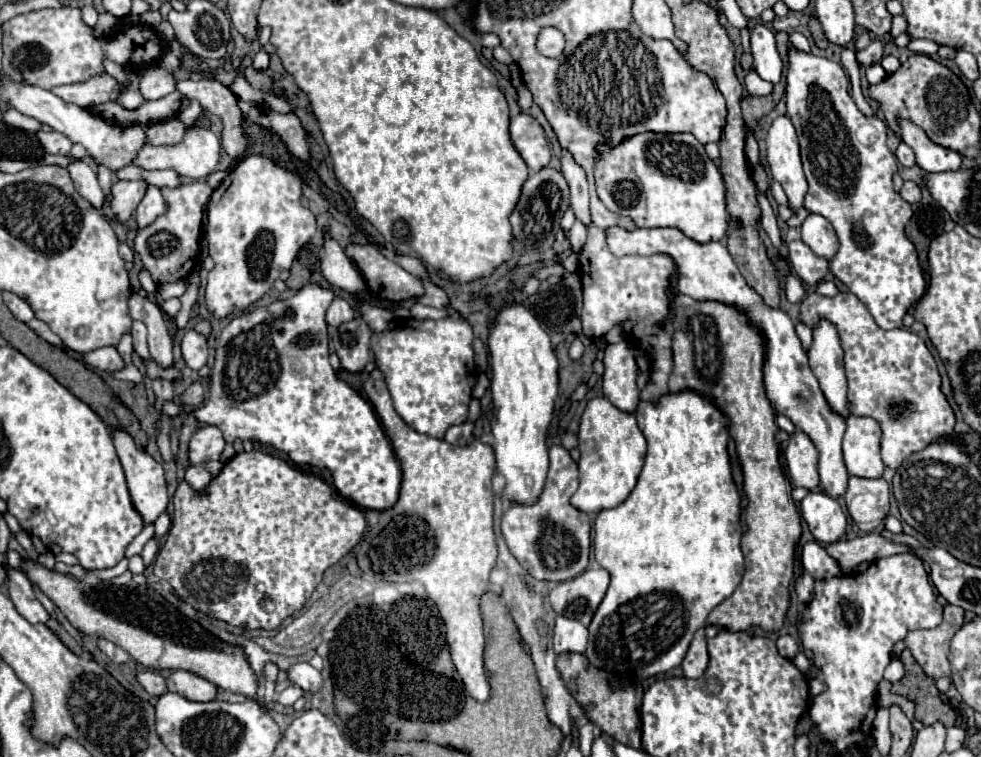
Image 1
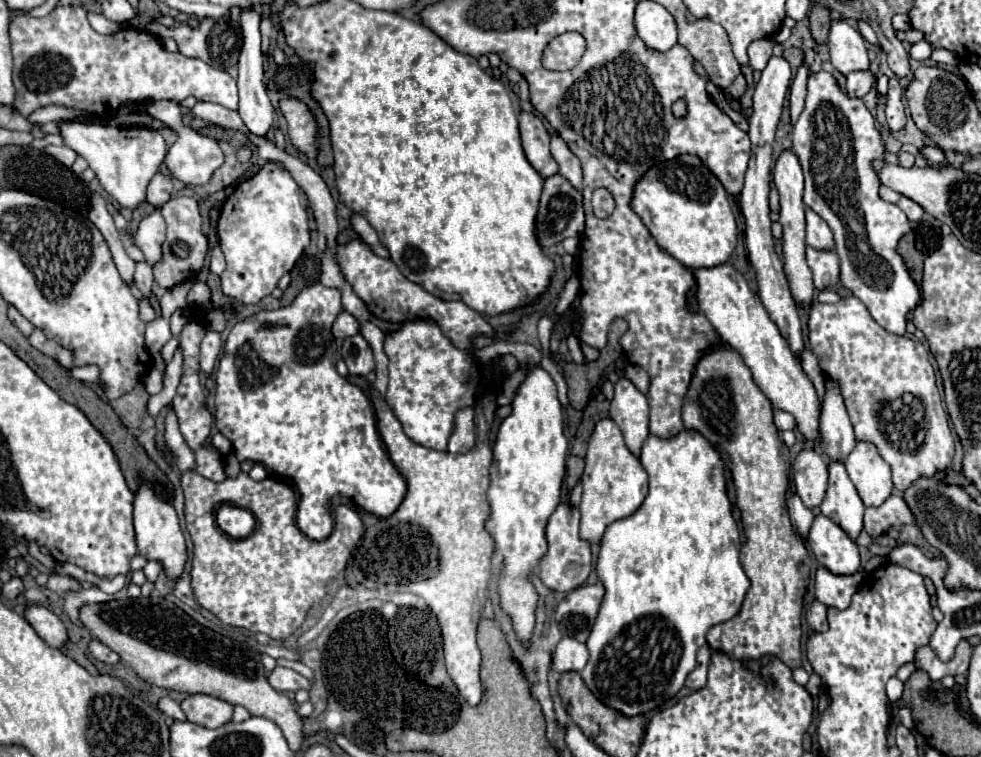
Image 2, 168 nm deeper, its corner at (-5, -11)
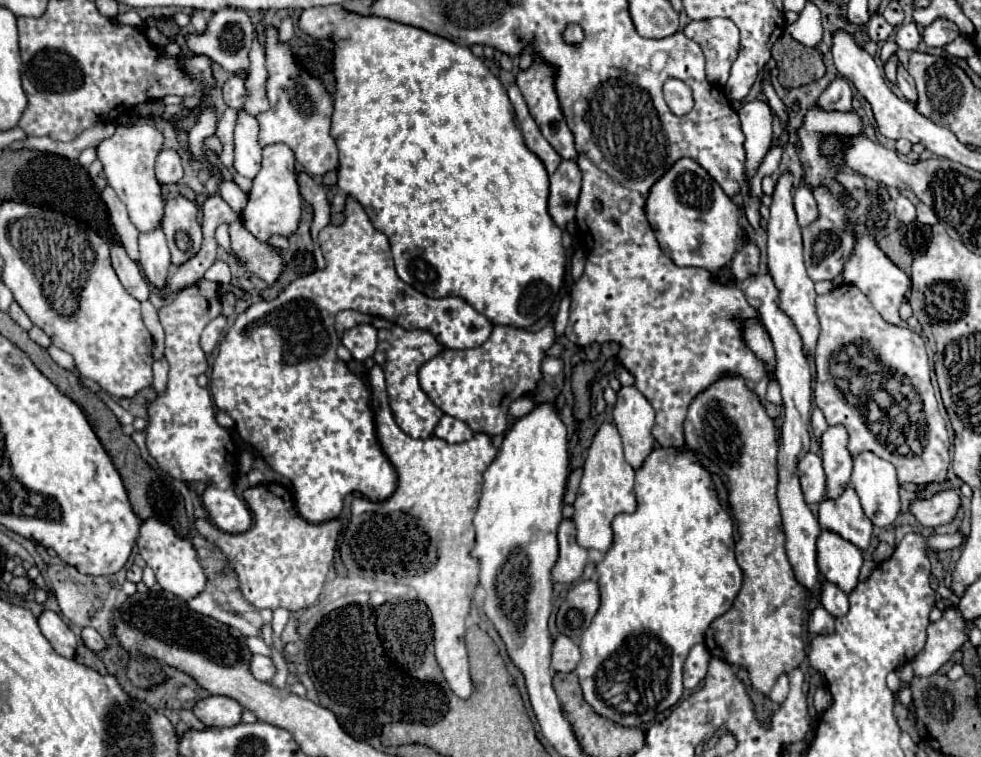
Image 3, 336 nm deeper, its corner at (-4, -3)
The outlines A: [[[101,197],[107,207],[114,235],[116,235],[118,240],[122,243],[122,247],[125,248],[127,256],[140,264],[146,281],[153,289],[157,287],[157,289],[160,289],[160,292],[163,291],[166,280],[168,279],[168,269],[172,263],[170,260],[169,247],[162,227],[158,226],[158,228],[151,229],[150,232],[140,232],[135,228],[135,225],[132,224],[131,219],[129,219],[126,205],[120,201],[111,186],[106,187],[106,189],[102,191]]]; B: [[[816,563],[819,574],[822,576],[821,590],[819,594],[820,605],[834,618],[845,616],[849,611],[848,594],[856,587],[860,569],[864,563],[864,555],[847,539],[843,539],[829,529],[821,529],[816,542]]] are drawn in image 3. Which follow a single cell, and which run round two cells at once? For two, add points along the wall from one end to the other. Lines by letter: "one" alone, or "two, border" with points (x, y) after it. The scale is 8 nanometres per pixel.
A: two, border (140, 232), (137, 235), (138, 261)
B: two, border (822, 578), (824, 577), (836, 584), (847, 594)

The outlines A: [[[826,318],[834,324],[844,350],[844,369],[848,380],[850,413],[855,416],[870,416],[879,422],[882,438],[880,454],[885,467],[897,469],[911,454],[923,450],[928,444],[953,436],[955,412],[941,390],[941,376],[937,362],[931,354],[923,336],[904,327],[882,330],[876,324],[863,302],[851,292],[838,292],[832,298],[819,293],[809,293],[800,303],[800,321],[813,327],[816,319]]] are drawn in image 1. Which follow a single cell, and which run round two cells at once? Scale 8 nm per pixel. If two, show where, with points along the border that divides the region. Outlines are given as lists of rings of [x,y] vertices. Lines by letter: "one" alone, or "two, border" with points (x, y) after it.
A: one

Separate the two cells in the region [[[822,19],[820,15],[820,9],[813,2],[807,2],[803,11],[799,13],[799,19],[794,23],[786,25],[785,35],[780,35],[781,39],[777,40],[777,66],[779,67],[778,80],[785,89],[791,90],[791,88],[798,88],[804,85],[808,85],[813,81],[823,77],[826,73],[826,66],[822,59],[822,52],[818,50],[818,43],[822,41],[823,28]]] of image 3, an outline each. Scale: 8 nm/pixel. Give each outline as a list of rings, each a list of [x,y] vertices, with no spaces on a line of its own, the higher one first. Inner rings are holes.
[[[807,2],[799,13],[799,19],[791,25],[787,24],[785,31],[806,47],[816,48],[824,33],[821,23],[820,9],[813,2]]]
[[[790,33],[780,35],[781,39],[777,40],[777,66],[779,67],[778,80],[785,89],[791,90],[791,88],[798,88],[804,85],[808,85],[813,81],[823,77],[826,73],[826,66],[822,59],[822,52],[818,48],[806,47],[803,43],[799,43],[791,37]]]

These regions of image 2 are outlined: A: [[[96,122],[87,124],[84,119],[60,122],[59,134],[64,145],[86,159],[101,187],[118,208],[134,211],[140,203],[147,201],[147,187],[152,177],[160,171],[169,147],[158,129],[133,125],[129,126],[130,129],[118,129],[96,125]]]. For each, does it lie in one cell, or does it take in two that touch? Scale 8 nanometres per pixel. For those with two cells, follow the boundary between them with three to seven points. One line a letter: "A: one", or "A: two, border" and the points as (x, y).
A: one

